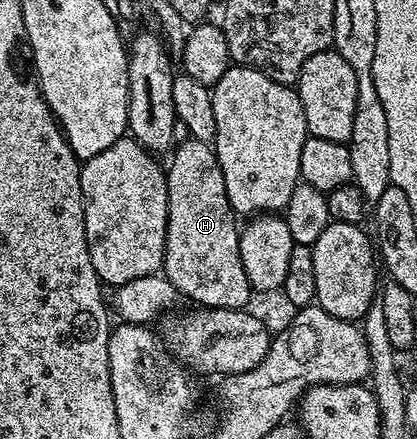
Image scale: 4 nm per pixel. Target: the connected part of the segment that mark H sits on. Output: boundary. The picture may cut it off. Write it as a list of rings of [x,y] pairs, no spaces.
[[[191,137],[184,139],[175,144],[174,150],[171,152],[172,160],[166,163],[167,181],[168,181],[168,224],[165,233],[165,253],[162,266],[162,274],[164,278],[171,281],[174,289],[181,296],[186,295],[188,298],[198,302],[203,308],[234,308],[243,310],[247,305],[250,297],[252,297],[252,286],[246,277],[246,269],[242,269],[242,253],[240,252],[240,227],[238,226],[238,216],[233,211],[230,201],[226,197],[226,177],[222,177],[222,165],[218,165],[218,157],[216,156],[212,143],[203,143]]]

